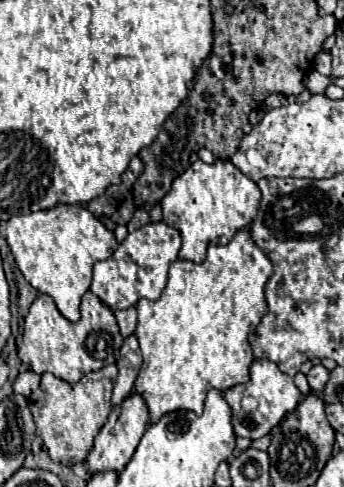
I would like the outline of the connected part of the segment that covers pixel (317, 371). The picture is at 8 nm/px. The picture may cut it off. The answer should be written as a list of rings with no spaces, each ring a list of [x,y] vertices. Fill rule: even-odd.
[[[314,365],[312,369],[310,369],[310,373],[308,373],[308,383],[310,383],[310,387],[312,387],[312,391],[316,391],[316,393],[322,393],[322,389],[324,389],[324,385],[328,383],[328,369],[324,367],[324,365]]]

